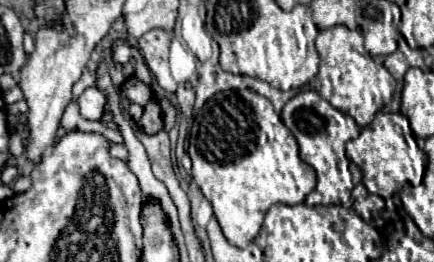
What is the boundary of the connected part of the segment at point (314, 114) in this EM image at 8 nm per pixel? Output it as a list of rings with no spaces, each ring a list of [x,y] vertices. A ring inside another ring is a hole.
[[[304,91],[292,97],[282,109],[282,121],[292,131],[298,141],[300,159],[314,167],[318,183],[306,197],[309,206],[344,205],[351,208],[351,191],[361,182],[362,174],[357,165],[349,160],[346,153],[346,141],[358,137],[360,129],[350,115],[340,113],[328,101],[324,101],[316,91]]]

